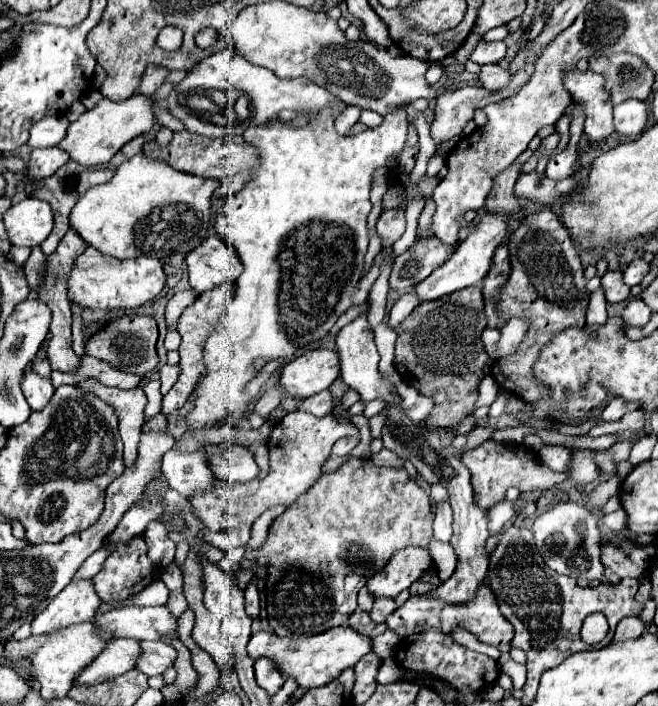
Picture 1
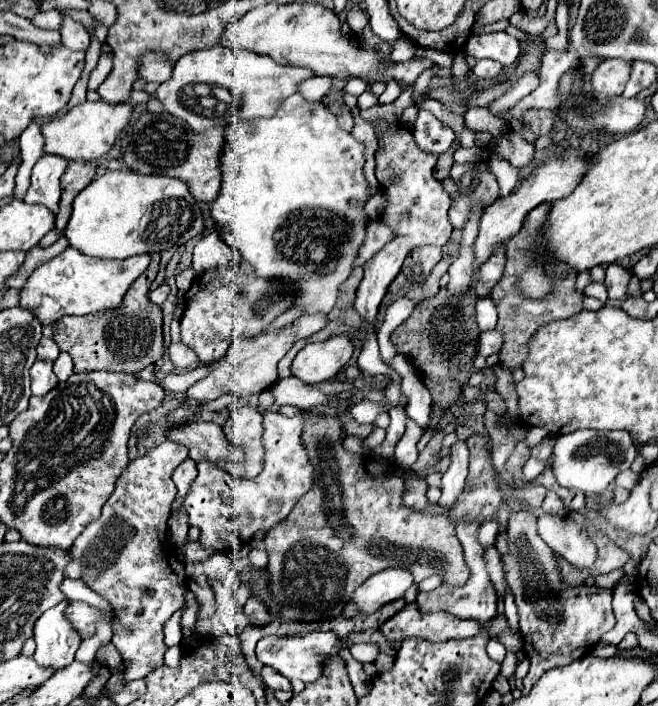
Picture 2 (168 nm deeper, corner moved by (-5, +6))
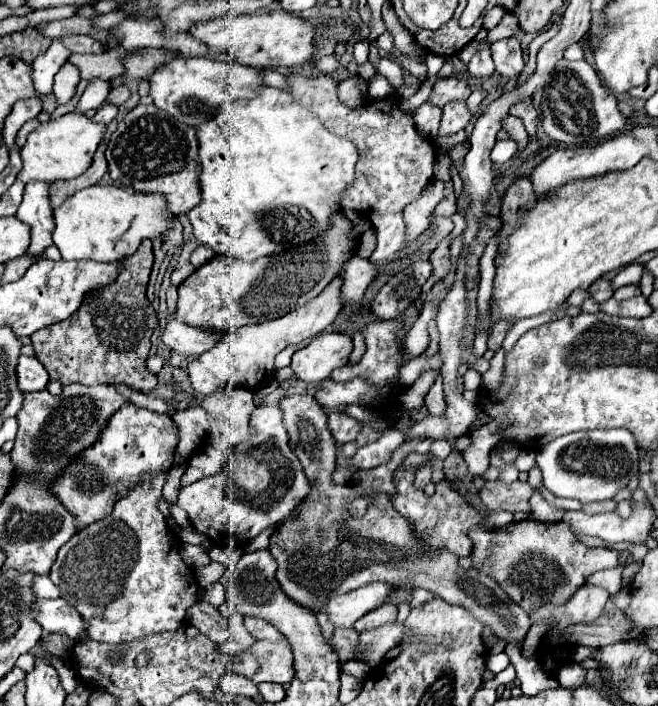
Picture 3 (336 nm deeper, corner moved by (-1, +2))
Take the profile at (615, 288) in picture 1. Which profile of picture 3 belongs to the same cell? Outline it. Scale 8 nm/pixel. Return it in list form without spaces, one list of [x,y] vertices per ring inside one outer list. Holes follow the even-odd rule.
[[[600,279],[600,281],[596,281],[596,285],[592,285],[592,289],[588,289],[588,293],[596,303],[604,303],[604,301],[608,301],[612,297],[614,289],[612,289],[608,279]]]

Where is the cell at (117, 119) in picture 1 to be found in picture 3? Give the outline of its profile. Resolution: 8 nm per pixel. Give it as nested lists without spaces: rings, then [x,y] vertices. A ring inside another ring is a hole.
[[[76,111],[66,113],[66,115],[62,115],[54,121],[40,123],[28,135],[28,141],[20,151],[22,169],[16,175],[16,179],[22,181],[22,183],[30,183],[30,181],[54,183],[54,181],[60,181],[60,179],[78,177],[92,163],[92,157],[94,157],[102,137],[104,137],[104,131],[106,131],[104,125],[98,125],[92,119],[88,119],[86,115],[80,115]]]

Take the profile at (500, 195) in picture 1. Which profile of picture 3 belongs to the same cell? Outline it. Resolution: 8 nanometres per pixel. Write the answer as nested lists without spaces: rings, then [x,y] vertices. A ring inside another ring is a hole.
[[[514,115],[504,117],[502,127],[504,127],[504,129],[510,133],[510,137],[518,143],[518,151],[522,151],[522,149],[528,145],[528,133],[526,133],[526,129],[524,129],[524,123],[522,123],[518,117],[514,117]]]

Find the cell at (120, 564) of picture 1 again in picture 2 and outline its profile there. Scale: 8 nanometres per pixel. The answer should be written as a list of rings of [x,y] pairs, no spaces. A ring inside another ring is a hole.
[[[164,441],[156,449],[148,451],[144,457],[130,461],[120,479],[116,481],[116,489],[106,501],[100,519],[92,521],[74,541],[72,545],[72,561],[64,569],[66,577],[80,577],[88,583],[90,589],[100,593],[116,613],[116,627],[112,645],[120,651],[126,669],[124,679],[144,679],[152,669],[164,665],[164,653],[168,651],[164,643],[164,624],[184,607],[184,591],[188,587],[188,579],[184,575],[184,559],[180,549],[172,549],[168,543],[168,517],[170,505],[176,497],[176,487],[172,483],[172,471],[188,459],[188,449],[174,441]]]

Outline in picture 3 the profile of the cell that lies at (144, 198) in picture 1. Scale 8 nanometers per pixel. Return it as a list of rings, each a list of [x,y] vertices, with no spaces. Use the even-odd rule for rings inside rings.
[[[92,185],[88,189],[76,191],[64,205],[54,209],[54,245],[62,253],[62,259],[90,259],[90,261],[100,261],[100,263],[114,263],[120,261],[128,255],[132,255],[142,239],[152,239],[168,231],[172,223],[172,215],[166,213],[166,201],[158,193],[134,193],[126,191],[120,187],[102,187],[102,185]]]

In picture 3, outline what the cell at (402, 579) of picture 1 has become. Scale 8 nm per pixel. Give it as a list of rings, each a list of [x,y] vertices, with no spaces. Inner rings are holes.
[[[370,583],[344,595],[330,597],[326,605],[320,607],[320,611],[330,617],[334,627],[352,627],[362,615],[380,607],[390,589],[392,587],[388,583]]]

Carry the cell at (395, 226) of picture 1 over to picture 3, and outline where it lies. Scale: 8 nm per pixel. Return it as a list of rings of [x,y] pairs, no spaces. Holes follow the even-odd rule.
[[[368,229],[366,233],[360,235],[360,257],[370,257],[372,251],[376,249],[376,235],[372,229]]]

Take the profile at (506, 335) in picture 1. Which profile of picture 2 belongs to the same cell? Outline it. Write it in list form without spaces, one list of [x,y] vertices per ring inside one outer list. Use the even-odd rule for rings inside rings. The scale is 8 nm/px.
[[[498,329],[494,331],[486,331],[480,335],[480,347],[478,347],[478,355],[482,357],[490,357],[494,353],[500,351],[500,345],[504,345],[504,333],[500,333]]]

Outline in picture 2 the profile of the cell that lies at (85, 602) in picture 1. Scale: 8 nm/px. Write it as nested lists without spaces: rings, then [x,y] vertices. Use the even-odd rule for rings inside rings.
[[[68,599],[48,609],[36,621],[34,659],[44,667],[62,669],[70,665],[74,661],[74,653],[82,643],[82,637],[76,633],[76,629],[72,629],[72,623],[64,617],[64,609],[68,609]]]

